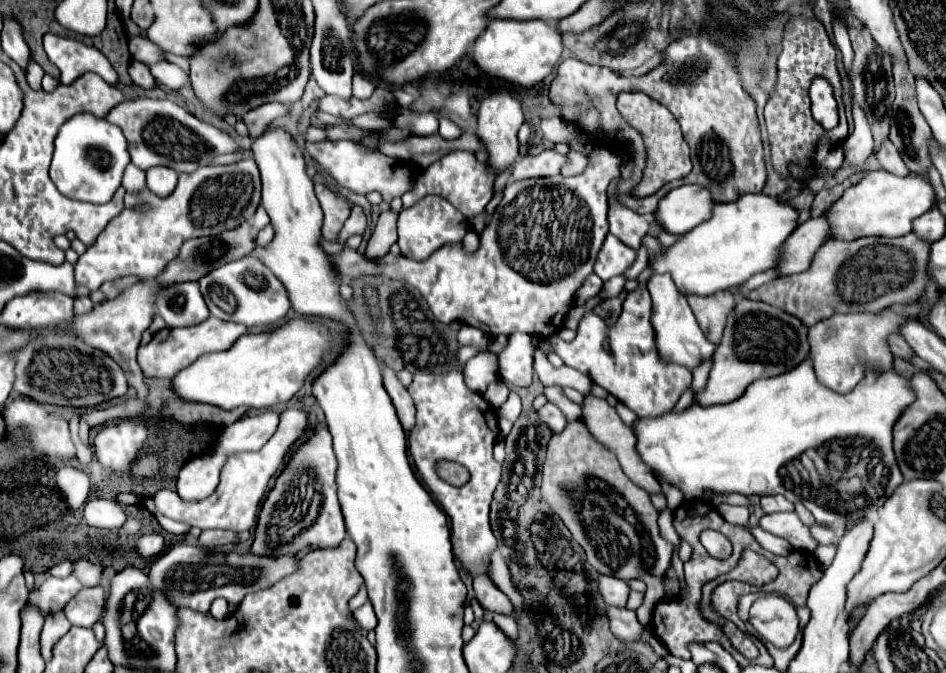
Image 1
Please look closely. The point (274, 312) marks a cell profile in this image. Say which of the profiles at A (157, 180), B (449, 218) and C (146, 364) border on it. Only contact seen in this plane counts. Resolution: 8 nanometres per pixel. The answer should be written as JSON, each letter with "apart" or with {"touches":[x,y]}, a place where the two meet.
{"A":"apart","B":"apart","C":{"touches":[231,321]}}

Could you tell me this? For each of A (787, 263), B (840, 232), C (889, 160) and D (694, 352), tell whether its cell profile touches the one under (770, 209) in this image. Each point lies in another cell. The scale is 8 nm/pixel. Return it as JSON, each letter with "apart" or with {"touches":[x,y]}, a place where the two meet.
{"A":{"touches":[782,245]},"B":"apart","C":"apart","D":{"touches":[671,278]}}

